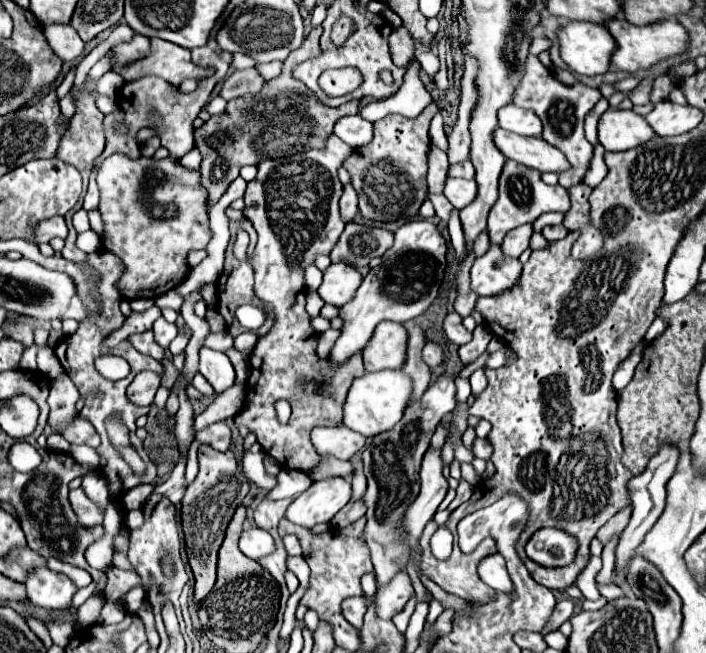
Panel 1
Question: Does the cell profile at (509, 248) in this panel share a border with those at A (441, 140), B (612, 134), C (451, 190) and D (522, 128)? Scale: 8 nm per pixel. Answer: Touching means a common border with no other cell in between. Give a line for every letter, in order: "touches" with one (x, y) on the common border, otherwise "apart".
A: apart
B: apart
C: apart
D: apart

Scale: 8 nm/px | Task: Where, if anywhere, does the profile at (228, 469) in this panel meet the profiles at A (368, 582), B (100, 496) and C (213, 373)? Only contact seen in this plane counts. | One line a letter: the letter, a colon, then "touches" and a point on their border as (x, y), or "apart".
A: apart
B: apart
C: apart

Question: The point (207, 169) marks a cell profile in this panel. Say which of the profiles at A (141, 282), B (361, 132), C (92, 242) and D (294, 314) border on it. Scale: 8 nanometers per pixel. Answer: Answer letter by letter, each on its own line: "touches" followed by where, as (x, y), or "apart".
A: touches (204, 189)
B: touches (340, 118)
C: apart
D: touches (296, 153)

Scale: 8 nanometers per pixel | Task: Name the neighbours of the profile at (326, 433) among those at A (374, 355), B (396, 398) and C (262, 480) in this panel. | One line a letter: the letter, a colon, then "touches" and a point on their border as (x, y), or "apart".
A: apart
B: touches (354, 430)
C: apart

